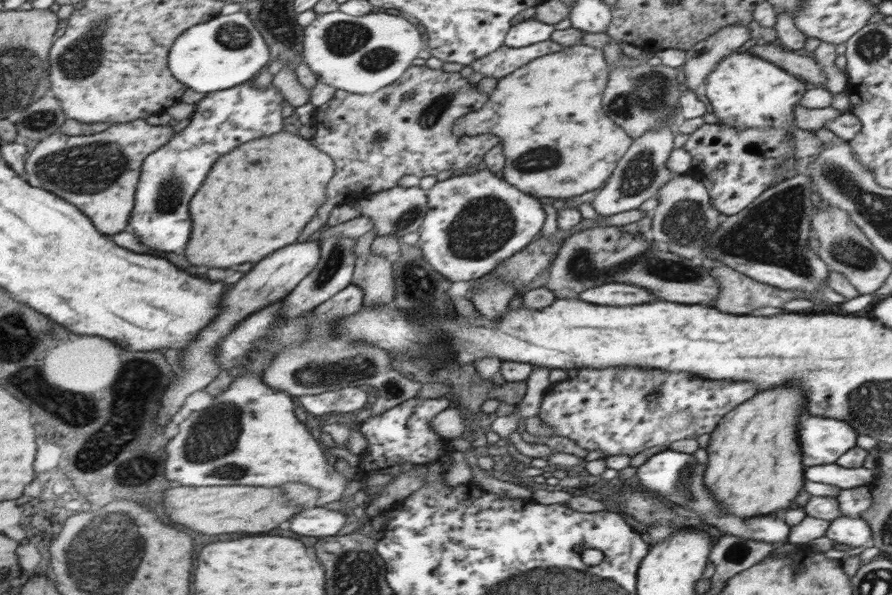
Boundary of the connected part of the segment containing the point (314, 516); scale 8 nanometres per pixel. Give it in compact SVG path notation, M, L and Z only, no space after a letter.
M310 508L292 516L290 530L304 536L334 536L348 520L348 516L341 511Z

